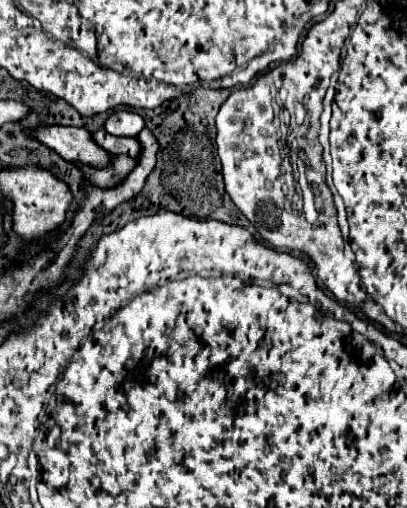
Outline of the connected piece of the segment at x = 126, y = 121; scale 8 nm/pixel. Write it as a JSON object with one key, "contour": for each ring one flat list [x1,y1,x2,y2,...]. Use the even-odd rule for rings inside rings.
{"contour":[[117,111,117,113,107,117,103,127,111,135,135,137,145,125,143,125,143,119,137,113,133,113,133,111]]}

